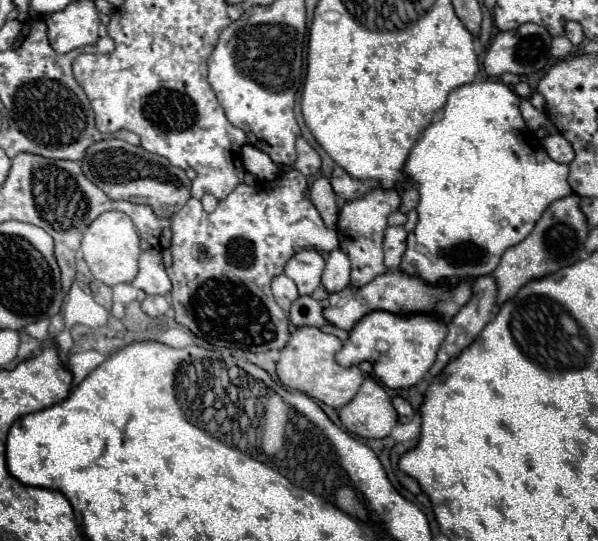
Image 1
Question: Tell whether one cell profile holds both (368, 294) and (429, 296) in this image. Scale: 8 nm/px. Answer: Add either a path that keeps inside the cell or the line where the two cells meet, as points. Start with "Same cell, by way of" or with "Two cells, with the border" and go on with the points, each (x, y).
Same cell, by way of (392, 278)

